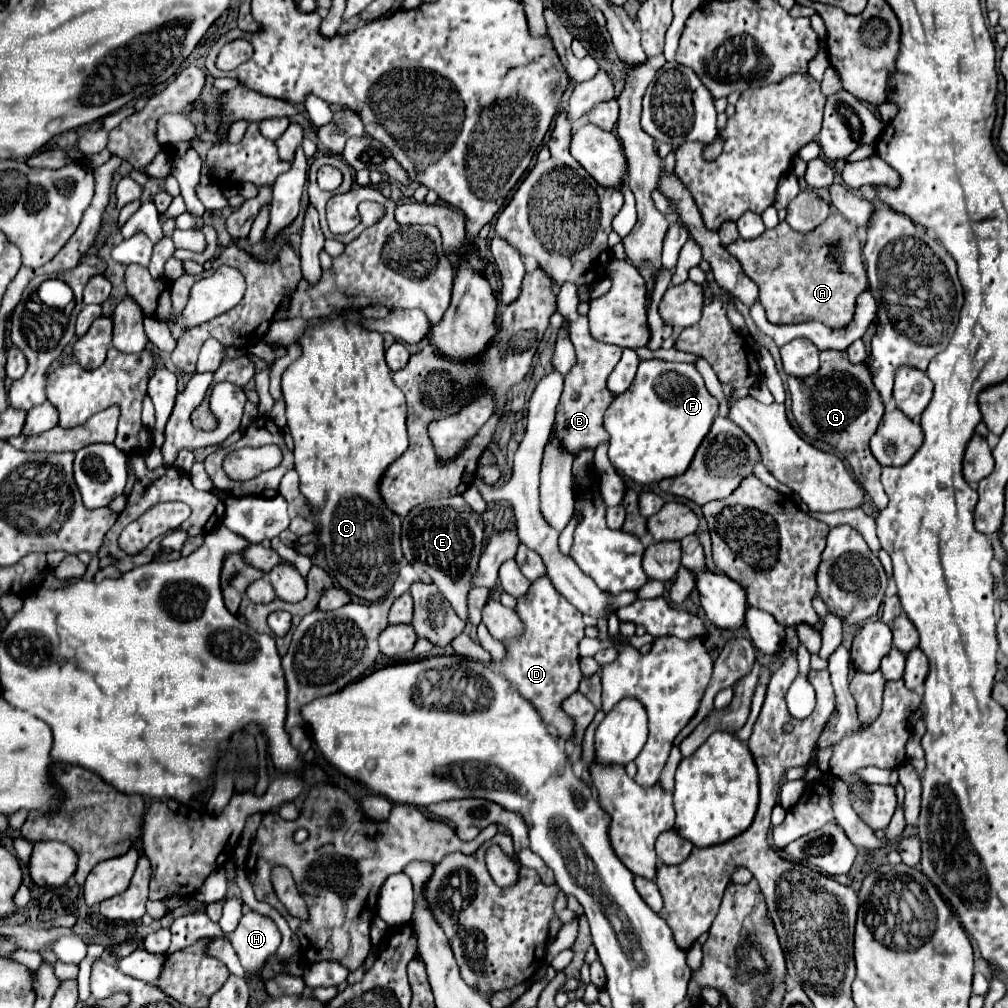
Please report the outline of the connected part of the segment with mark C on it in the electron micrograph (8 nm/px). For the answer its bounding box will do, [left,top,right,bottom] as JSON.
[282,316,408,602]

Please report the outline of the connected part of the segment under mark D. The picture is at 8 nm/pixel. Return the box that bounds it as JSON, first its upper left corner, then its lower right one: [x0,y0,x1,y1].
[492,592,584,738]

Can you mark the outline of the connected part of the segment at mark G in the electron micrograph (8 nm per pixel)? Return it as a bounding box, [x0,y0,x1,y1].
[788,352,888,510]

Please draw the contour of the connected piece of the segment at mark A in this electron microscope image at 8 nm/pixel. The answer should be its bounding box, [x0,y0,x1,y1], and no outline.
[726,212,868,328]

